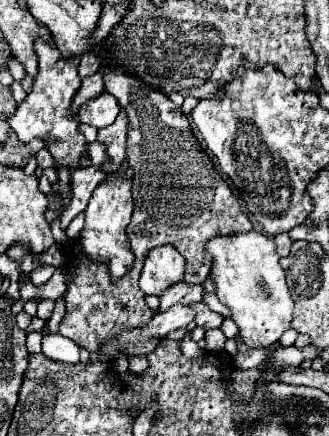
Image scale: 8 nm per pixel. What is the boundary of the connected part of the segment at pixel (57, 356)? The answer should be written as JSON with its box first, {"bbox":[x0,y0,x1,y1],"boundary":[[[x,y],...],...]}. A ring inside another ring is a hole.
{"bbox":[42,333,80,365],"boundary":[[[60,333],[42,337],[42,353],[54,361],[64,361],[72,365],[80,363],[80,347]]]}

